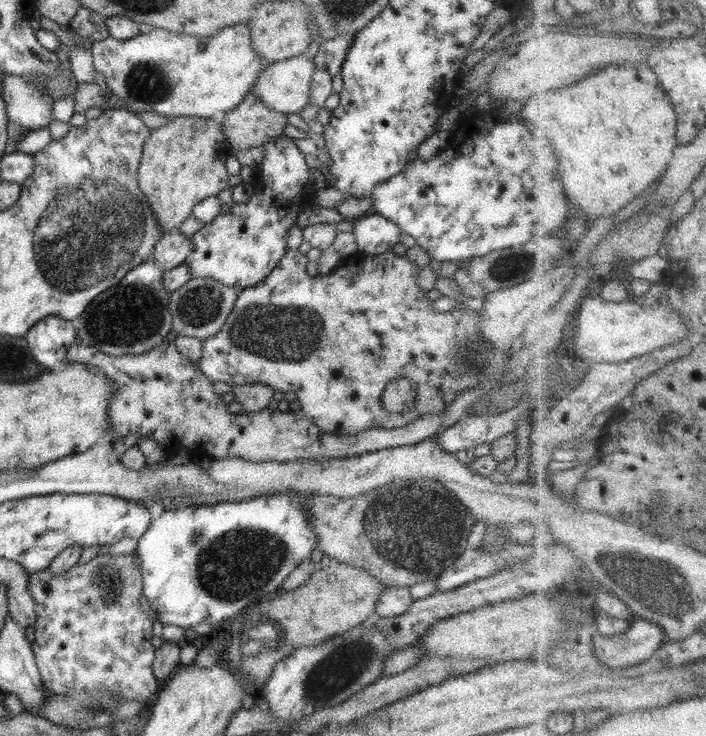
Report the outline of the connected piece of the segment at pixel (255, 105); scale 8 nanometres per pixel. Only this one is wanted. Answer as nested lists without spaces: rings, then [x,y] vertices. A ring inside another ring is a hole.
[[[249,92],[235,109],[229,110],[219,118],[225,142],[229,143],[229,151],[236,154],[239,150],[262,147],[278,139],[284,134],[283,129],[288,124],[287,115],[270,110],[257,96]]]

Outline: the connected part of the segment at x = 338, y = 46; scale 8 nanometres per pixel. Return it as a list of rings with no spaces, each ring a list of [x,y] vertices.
[[[346,33],[340,36],[336,35],[330,40],[324,40],[319,46],[317,54],[312,58],[315,69],[316,67],[323,68],[332,77],[341,72],[342,63],[354,37],[355,35]]]

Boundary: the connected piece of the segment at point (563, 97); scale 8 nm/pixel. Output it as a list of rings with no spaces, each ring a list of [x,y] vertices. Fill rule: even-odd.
[[[631,62],[608,65],[597,73],[588,76],[582,82],[576,82],[572,86],[566,86],[566,88],[560,88],[560,90],[553,90],[547,94],[548,96],[542,96],[542,94],[532,95],[527,101],[518,105],[516,110],[519,119],[530,130],[532,136],[547,136],[551,140],[551,144],[553,144],[556,154],[560,156],[560,162],[562,162],[562,176],[564,176],[564,184],[566,190],[568,190],[568,194],[590,216],[598,218],[599,216],[608,217],[611,214],[618,214],[624,206],[628,206],[632,200],[636,200],[644,190],[648,190],[653,182],[662,178],[669,170],[670,164],[675,158],[674,152],[680,146],[679,136],[677,135],[679,131],[679,114],[673,98],[668,94],[667,89],[664,88],[663,80],[660,80],[660,75],[652,68],[650,63]]]

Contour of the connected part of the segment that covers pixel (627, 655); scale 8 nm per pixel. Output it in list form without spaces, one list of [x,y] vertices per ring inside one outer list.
[[[637,618],[631,625],[631,629],[622,636],[608,636],[598,632],[595,636],[597,657],[611,668],[633,667],[644,661],[650,660],[655,652],[666,644],[668,634],[665,628],[656,622]]]

